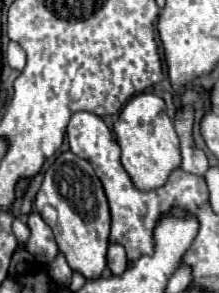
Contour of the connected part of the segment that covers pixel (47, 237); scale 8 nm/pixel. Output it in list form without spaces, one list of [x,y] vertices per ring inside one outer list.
[[[32,212],[28,216],[28,228],[30,228],[30,238],[26,242],[26,250],[38,262],[50,264],[58,254],[58,246],[56,246],[56,240],[54,240],[50,226],[40,218],[38,212]]]

